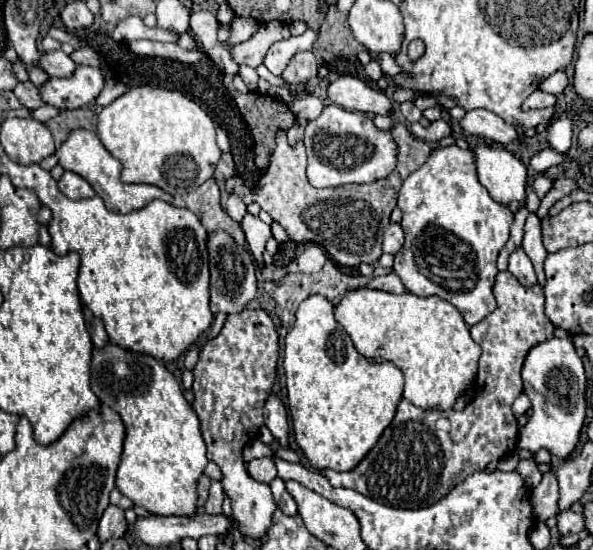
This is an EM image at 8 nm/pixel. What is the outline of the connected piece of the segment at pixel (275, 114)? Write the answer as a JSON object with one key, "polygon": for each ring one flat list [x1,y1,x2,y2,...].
{"polygon":[[230,89,230,95,236,101,244,121,250,127,250,133,254,139,256,167,262,171,274,147,276,129,278,127,284,131,290,129,296,117,284,103,278,103,276,99,270,99,268,95,262,95,258,91,240,93,236,89]]}

